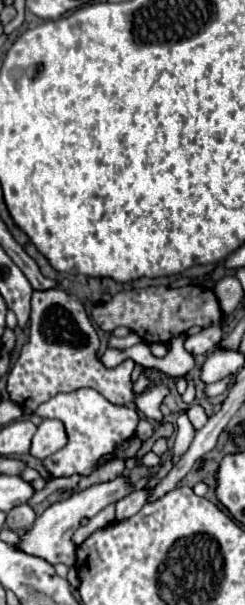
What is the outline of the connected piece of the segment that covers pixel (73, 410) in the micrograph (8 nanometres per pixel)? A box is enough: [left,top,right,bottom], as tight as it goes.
[34,389,138,477]

